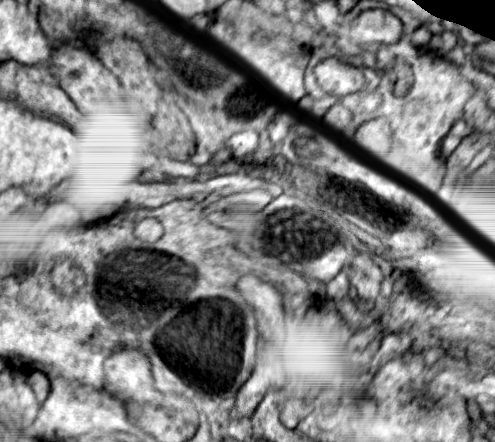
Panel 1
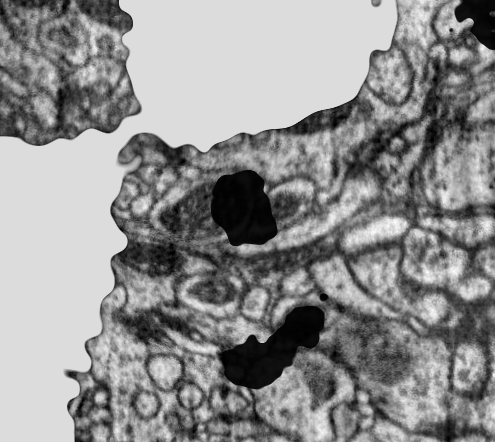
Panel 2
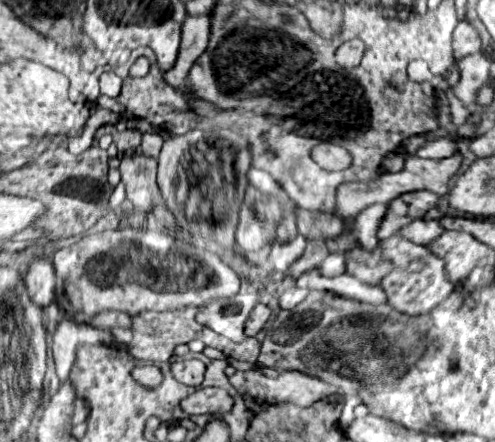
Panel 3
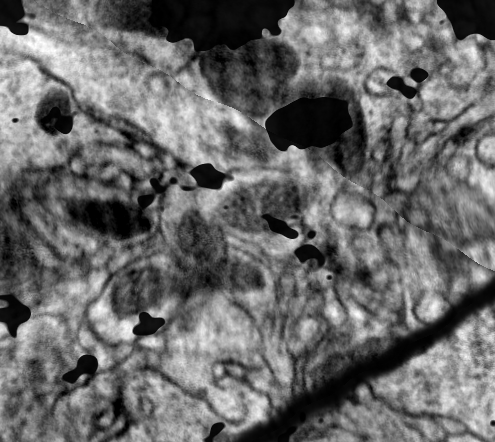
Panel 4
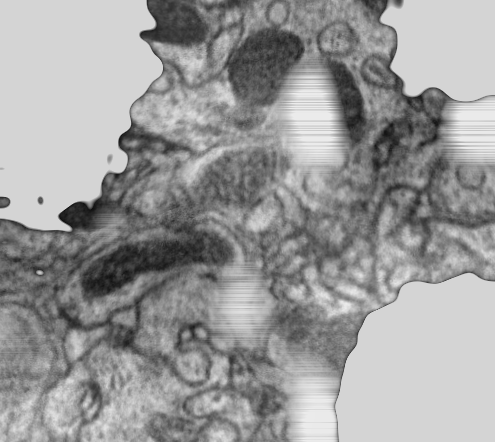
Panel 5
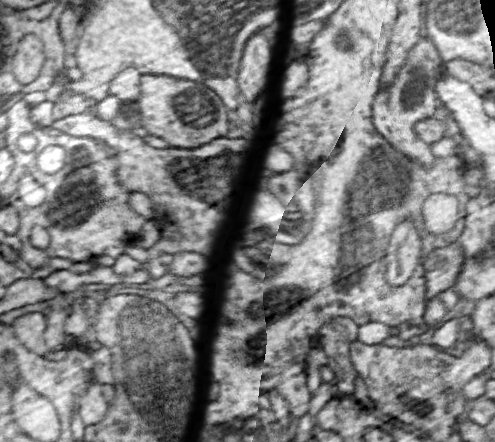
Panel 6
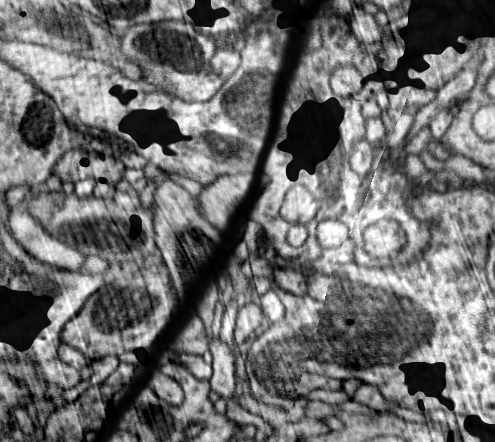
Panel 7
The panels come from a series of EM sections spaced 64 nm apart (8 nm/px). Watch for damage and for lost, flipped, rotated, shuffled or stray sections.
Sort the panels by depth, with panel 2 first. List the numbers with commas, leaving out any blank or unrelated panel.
2, 1, 3, 5, 4, 7, 6

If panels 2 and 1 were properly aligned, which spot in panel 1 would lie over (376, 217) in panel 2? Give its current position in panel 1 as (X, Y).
(149, 172)

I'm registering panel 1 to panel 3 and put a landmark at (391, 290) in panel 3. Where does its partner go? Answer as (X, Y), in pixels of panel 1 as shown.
(158, 95)

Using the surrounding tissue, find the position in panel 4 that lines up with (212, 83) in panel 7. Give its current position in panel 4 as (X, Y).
(188, 47)

